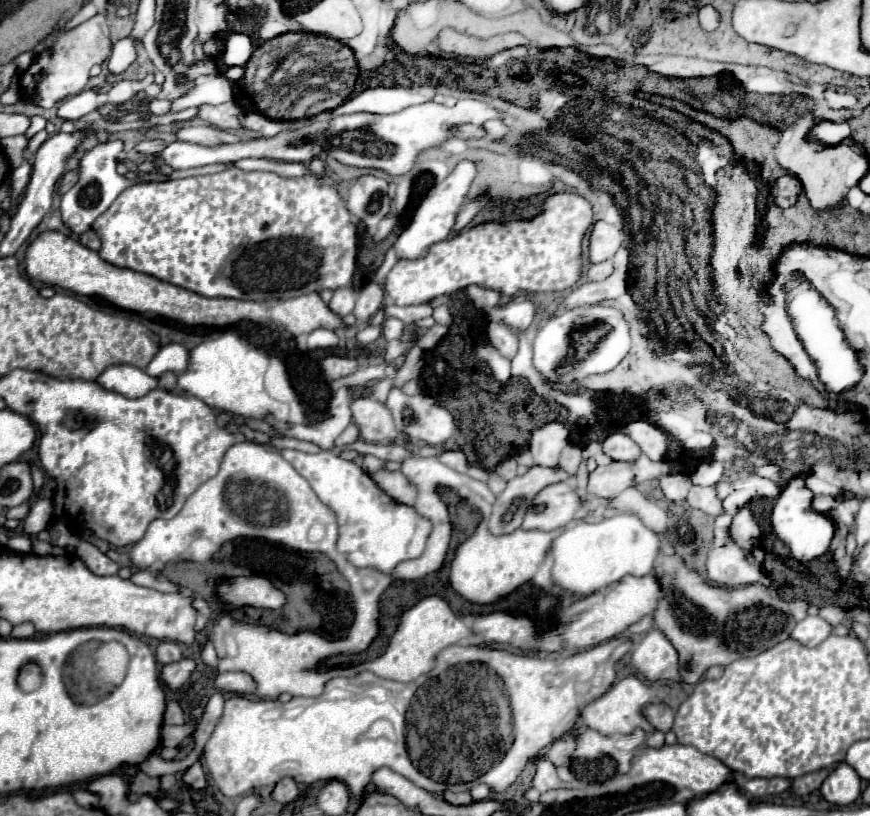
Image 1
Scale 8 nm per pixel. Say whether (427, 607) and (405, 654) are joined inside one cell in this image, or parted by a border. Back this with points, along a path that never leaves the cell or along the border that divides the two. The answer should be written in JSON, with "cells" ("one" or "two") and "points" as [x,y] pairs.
{"cells":"one","points":[[410,630]]}

